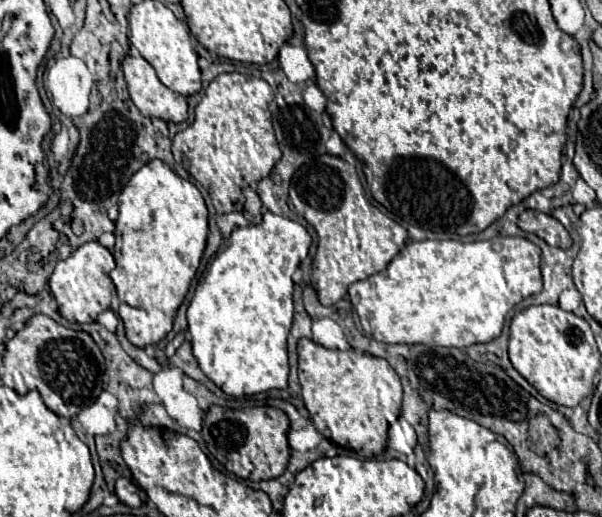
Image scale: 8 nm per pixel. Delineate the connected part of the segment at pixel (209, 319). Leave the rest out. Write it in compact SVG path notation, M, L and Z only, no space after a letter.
M266 211L260 225L238 227L232 231L232 235L226 239L226 243L220 245L218 253L214 255L208 273L196 285L186 313L188 331L192 335L192 351L204 375L212 379L226 395L240 397L268 389L288 389L286 337L290 333L294 315L292 273L300 261L306 259L310 243L310 233L298 221Z

